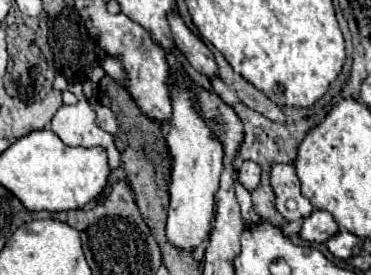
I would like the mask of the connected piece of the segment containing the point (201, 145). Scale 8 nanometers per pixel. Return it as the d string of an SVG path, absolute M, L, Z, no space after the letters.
M172 88L172 120L162 130L166 132L168 148L174 160L172 184L170 184L170 210L166 236L172 244L182 250L198 248L210 232L210 222L214 218L214 194L218 190L222 174L222 144L212 138L210 128L192 108L192 92Z

